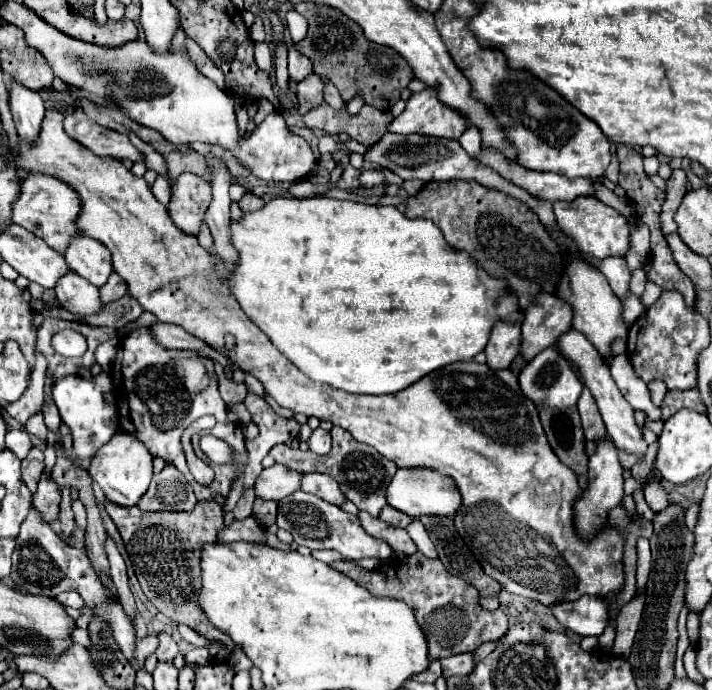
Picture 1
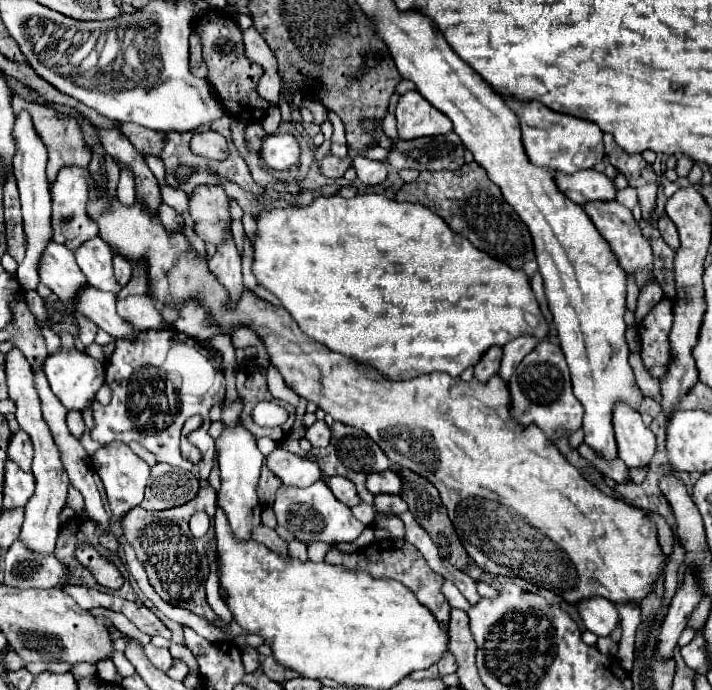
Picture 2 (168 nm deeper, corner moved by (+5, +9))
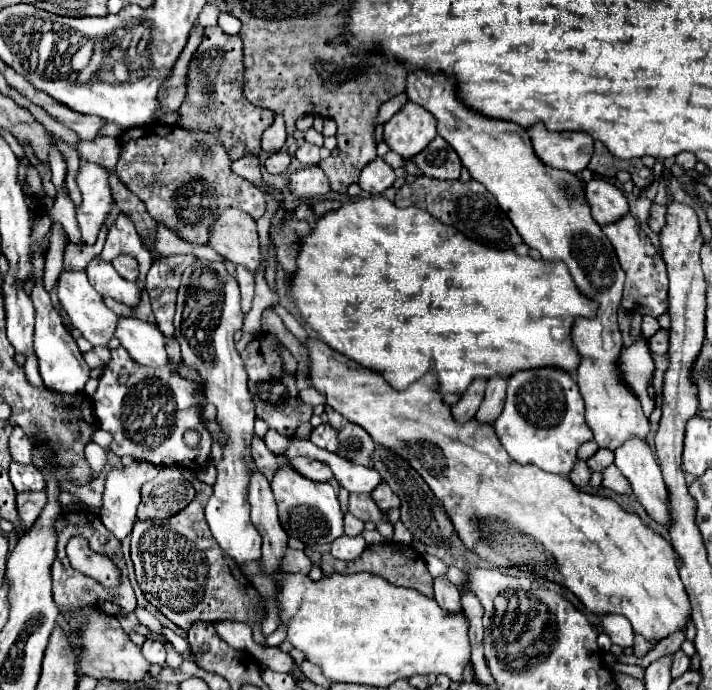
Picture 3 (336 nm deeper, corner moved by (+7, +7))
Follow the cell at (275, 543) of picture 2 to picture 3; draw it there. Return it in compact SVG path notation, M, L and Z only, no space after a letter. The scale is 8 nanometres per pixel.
M286 548L284 558L280 562L280 568L284 572L302 572L302 574L308 574L310 566L312 566L310 558L302 550L294 550L294 548Z

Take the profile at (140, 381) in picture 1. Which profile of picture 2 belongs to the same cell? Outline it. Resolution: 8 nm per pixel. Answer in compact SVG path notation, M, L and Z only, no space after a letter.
M146 330L140 340L136 342L128 342L128 340L116 340L116 348L106 364L106 382L104 382L110 390L112 390L112 400L110 404L94 404L94 420L96 420L96 428L90 432L92 438L98 444L110 444L114 440L118 442L138 442L142 444L146 450L150 450L158 462L166 462L170 466L178 466L184 468L188 472L192 472L198 480L208 478L210 470L208 466L212 466L214 462L214 440L208 436L208 440L204 440L202 444L202 460L198 464L192 464L188 460L182 458L180 454L180 430L184 426L184 422L190 416L202 416L204 420L204 432L208 434L208 412L214 404L220 404L224 398L224 376L214 368L212 360L208 356L204 356L198 346L194 346L192 342L176 342L174 348L170 348L170 330Z

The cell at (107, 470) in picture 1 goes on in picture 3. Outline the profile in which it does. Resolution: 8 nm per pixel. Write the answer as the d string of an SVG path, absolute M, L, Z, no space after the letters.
M132 462L128 466L112 466L106 474L100 520L118 540L124 540L132 532L132 524L136 522L136 510L140 504L140 486L152 480L158 474L158 470L160 468L152 466L150 462Z

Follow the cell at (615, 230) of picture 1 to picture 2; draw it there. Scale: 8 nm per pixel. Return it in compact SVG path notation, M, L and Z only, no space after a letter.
M616 200L614 202L590 202L590 204L584 206L584 210L592 218L598 232L606 238L612 252L618 256L620 266L628 272L628 276L632 274L636 278L636 286L642 290L648 282L652 282L654 280L654 274L652 274L652 248L650 248L650 242L642 236L638 222L636 220L632 222L632 218L634 218L632 212L626 206L618 204Z

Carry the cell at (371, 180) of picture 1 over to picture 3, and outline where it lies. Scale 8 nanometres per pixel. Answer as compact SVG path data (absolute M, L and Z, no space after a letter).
M376 158L372 162L368 162L362 172L360 172L360 180L358 180L358 186L370 194L380 194L384 192L386 188L392 186L392 182L396 180L394 176L394 170L382 160L382 158Z

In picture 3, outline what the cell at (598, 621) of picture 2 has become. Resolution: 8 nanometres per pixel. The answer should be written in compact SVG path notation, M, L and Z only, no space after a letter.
M604 614L604 616L600 616L600 628L610 636L610 640L614 644L618 644L622 648L632 646L634 630L626 618L616 616L616 614Z

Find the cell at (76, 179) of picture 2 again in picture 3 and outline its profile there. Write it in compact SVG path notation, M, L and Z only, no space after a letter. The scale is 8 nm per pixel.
M82 162L76 174L78 190L82 192L82 202L76 208L78 228L84 244L92 246L96 242L100 226L106 222L110 212L112 192L108 186L108 172L92 162Z

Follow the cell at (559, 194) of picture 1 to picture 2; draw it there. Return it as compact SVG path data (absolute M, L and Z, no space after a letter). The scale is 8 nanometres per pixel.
M592 168L574 172L574 174L556 172L556 182L562 194L576 204L610 202L616 198L614 182L606 174L600 174Z

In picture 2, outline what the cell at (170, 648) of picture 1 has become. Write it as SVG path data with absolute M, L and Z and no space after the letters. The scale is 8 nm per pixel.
M172 642L170 654L172 654L174 658L180 658L180 660L188 666L188 672L190 672L190 674L192 674L192 672L198 674L198 662L196 662L196 656L194 656L186 646L180 646L180 644L174 644L174 642Z

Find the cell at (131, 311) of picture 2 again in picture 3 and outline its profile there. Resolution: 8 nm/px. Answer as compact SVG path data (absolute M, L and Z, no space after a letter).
M104 298L104 302L106 302L106 306L116 314L116 316L134 316L134 308L130 308L130 306L126 306L126 304L120 304L120 302L116 302L116 300L112 300L112 298Z

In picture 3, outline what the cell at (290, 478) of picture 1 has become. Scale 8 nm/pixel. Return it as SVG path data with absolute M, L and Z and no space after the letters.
M284 458L284 460L288 466L292 466L298 474L302 474L308 480L326 482L332 478L332 470L328 468L328 464L320 460L312 460L312 458Z

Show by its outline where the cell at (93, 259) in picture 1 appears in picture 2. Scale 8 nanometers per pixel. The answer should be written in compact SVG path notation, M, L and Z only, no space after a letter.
M100 236L84 242L74 254L76 254L76 262L78 262L80 270L86 274L90 286L104 290L104 292L112 292L112 294L118 294L122 290L114 276L114 270L112 270L114 252Z

